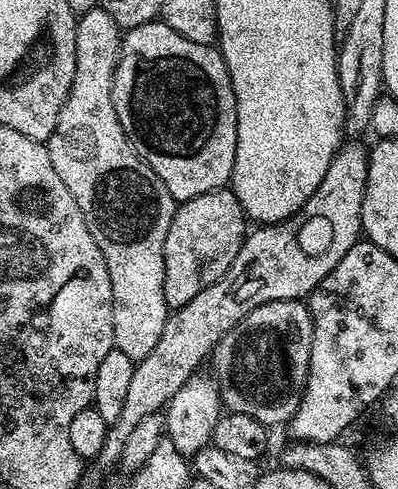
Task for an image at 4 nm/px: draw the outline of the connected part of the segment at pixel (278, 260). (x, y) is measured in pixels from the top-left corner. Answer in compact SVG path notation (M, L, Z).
M359 140L344 141L329 164L329 172L325 172L321 184L317 184L317 192L313 192L313 196L305 200L305 204L292 218L284 218L281 222L263 224L252 229L244 237L237 252L237 260L229 264L225 276L209 284L205 292L197 292L197 296L193 296L189 304L176 306L168 313L167 323L161 331L161 340L157 340L153 352L149 352L149 356L145 356L135 367L133 381L129 384L129 393L125 396L125 408L121 408L121 416L117 416L117 420L110 423L105 436L105 445L93 459L93 466L99 470L107 470L110 466L116 467L121 456L121 448L125 448L125 439L132 434L133 428L137 428L137 423L145 416L160 413L166 407L167 401L181 388L181 384L192 378L202 367L199 366L202 362L204 365L210 359L211 350L221 340L221 336L232 330L238 322L245 320L245 316L249 316L253 308L277 300L293 302L306 299L318 288L321 280L325 280L325 276L329 276L329 272L333 272L333 268L341 264L341 256L345 256L345 252L353 249L363 234L361 204L365 204L365 184L369 176L368 153L368 147L366 145L363 147Z

